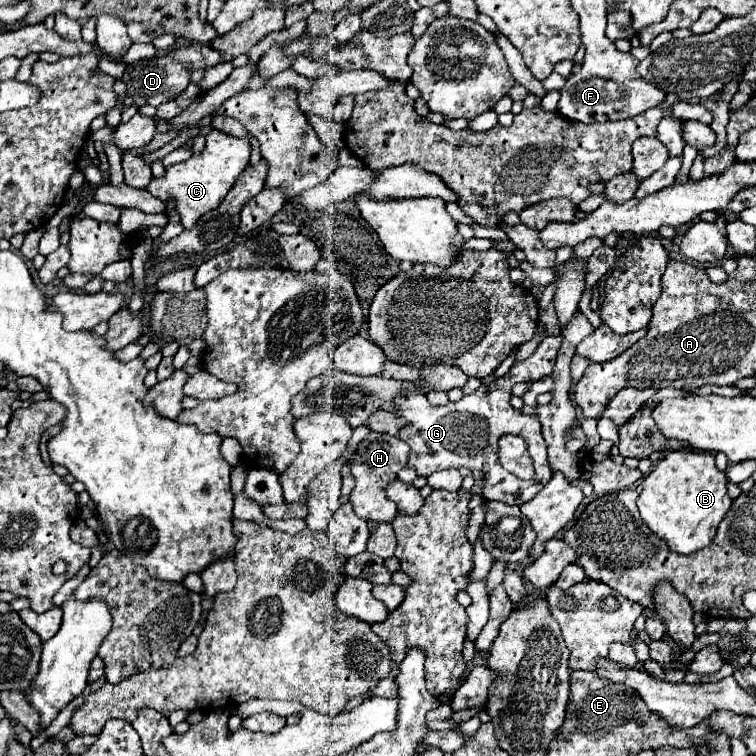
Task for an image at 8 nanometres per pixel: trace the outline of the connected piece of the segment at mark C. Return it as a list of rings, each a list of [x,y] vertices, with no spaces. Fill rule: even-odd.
[[[211,130],[207,134],[207,144],[201,154],[193,154],[185,162],[167,166],[163,178],[151,178],[147,192],[163,200],[165,204],[173,200],[181,226],[189,230],[205,212],[219,206],[223,196],[229,192],[231,184],[235,184],[235,178],[239,176],[239,172],[247,168],[249,154],[251,154],[251,144],[247,138],[235,138],[219,130]]]

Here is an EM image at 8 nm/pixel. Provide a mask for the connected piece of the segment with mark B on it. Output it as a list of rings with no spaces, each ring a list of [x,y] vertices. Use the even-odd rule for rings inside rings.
[[[669,452],[639,484],[637,508],[643,522],[677,554],[693,554],[711,544],[719,522],[731,508],[727,476],[717,470],[709,452]]]

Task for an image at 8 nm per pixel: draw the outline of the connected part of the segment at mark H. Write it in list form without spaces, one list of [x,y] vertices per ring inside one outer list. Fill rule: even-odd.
[[[369,432],[361,442],[359,448],[351,460],[351,474],[355,478],[355,488],[349,496],[353,510],[363,518],[363,520],[373,520],[373,522],[393,522],[395,518],[395,504],[387,500],[385,488],[391,484],[401,468],[407,464],[407,444],[403,444],[399,438],[389,436],[389,434],[379,434],[379,432]]]

